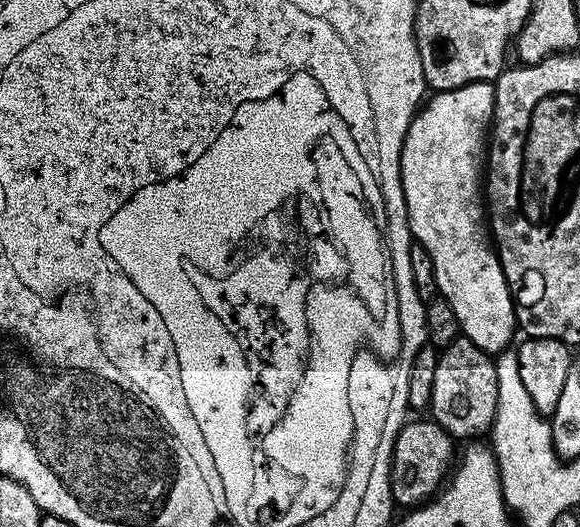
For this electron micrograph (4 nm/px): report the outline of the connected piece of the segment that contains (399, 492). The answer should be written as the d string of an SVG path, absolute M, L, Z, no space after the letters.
M407 421L402 424L402 428L400 429L400 433L396 436L393 436L392 442L394 444L394 452L392 453L392 461L390 462L390 473L389 473L389 481L390 481L390 496L394 499L395 504L399 508L402 509L413 509L429 500L431 496L435 494L443 486L444 480L451 474L452 464L456 459L456 451L454 455L454 447L456 447L455 440L451 439L449 433L447 433L444 428L436 422L427 421L427 423L413 423L413 421Z

